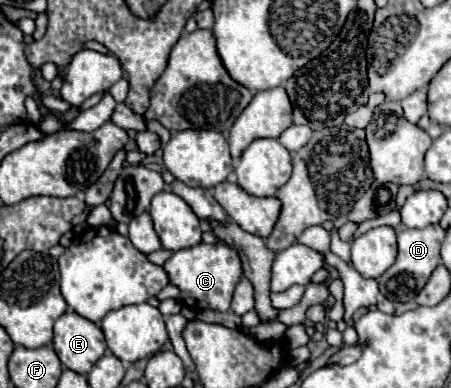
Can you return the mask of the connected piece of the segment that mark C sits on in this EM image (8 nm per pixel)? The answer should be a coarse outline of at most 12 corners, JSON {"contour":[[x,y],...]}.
{"contour":[[200,242],[166,260],[178,300],[228,312],[244,276],[236,248]]}

